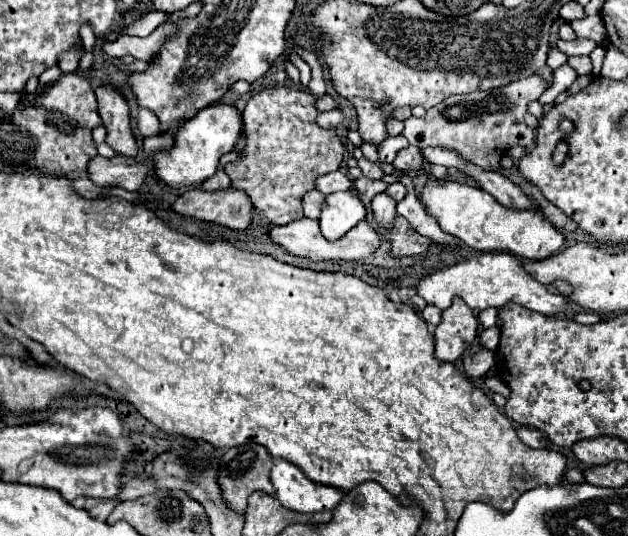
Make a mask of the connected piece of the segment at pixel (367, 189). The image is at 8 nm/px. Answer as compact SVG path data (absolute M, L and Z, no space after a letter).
M358 177L358 179L354 179L354 189L356 189L356 193L358 193L366 203L370 203L374 195L384 193L386 187L388 187L388 185L386 185L382 179L376 179L376 181L374 181L374 179L368 179L368 177Z

